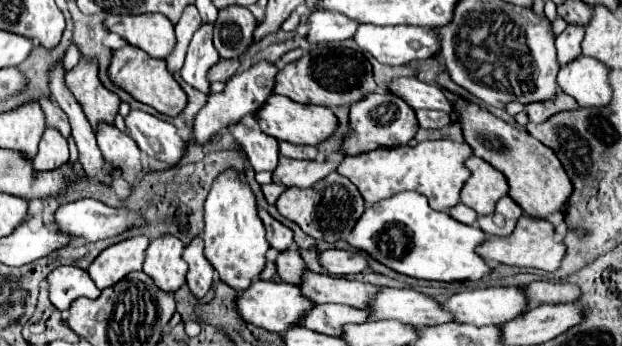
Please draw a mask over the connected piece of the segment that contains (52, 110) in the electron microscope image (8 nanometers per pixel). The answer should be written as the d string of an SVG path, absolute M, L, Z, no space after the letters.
M44 95L44 101L40 101L44 113L46 113L46 127L56 127L64 137L70 137L70 125L68 117L64 117L64 111L52 101L48 95Z

